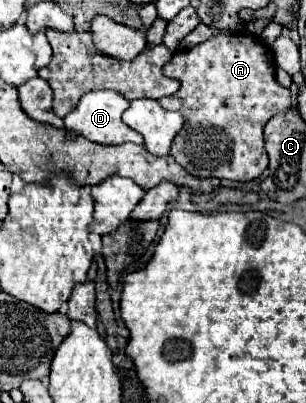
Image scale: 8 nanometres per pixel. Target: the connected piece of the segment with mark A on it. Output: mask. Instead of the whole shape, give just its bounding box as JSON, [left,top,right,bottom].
[158,32,290,182]

